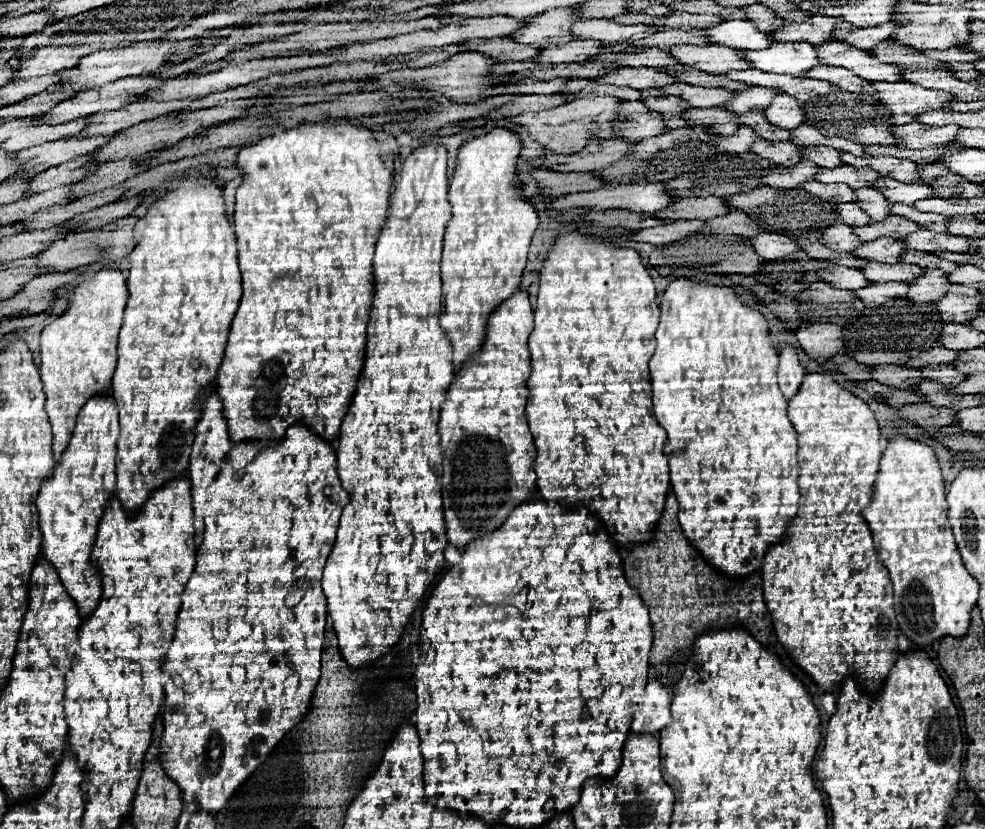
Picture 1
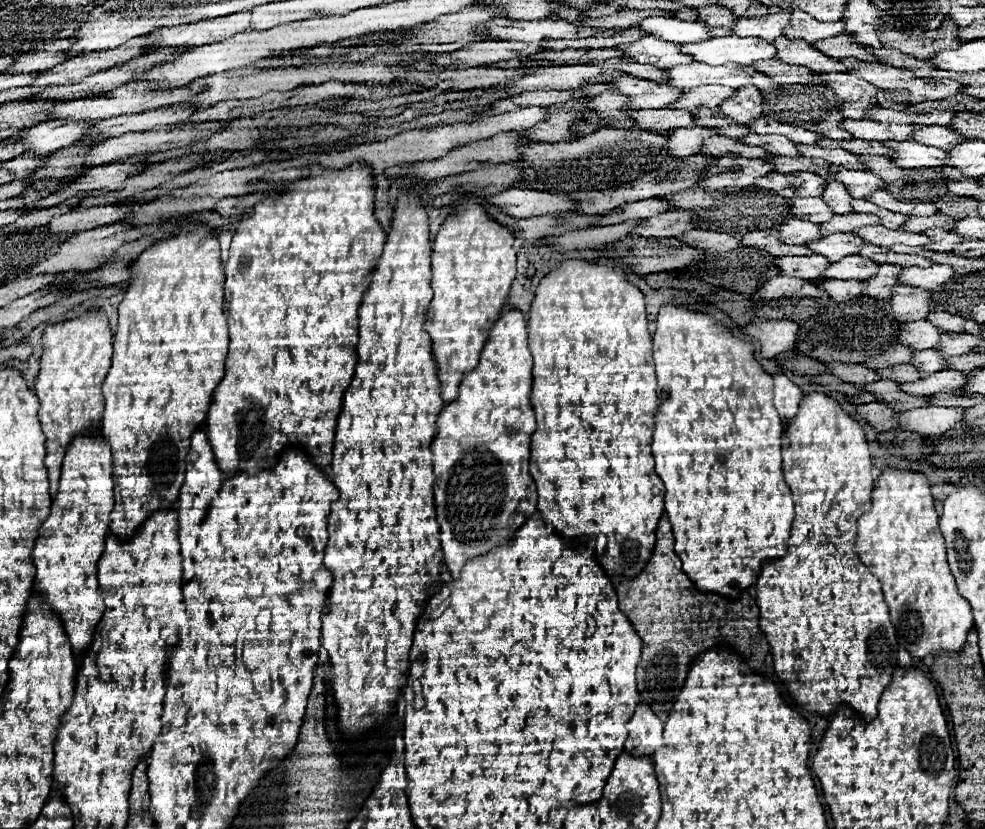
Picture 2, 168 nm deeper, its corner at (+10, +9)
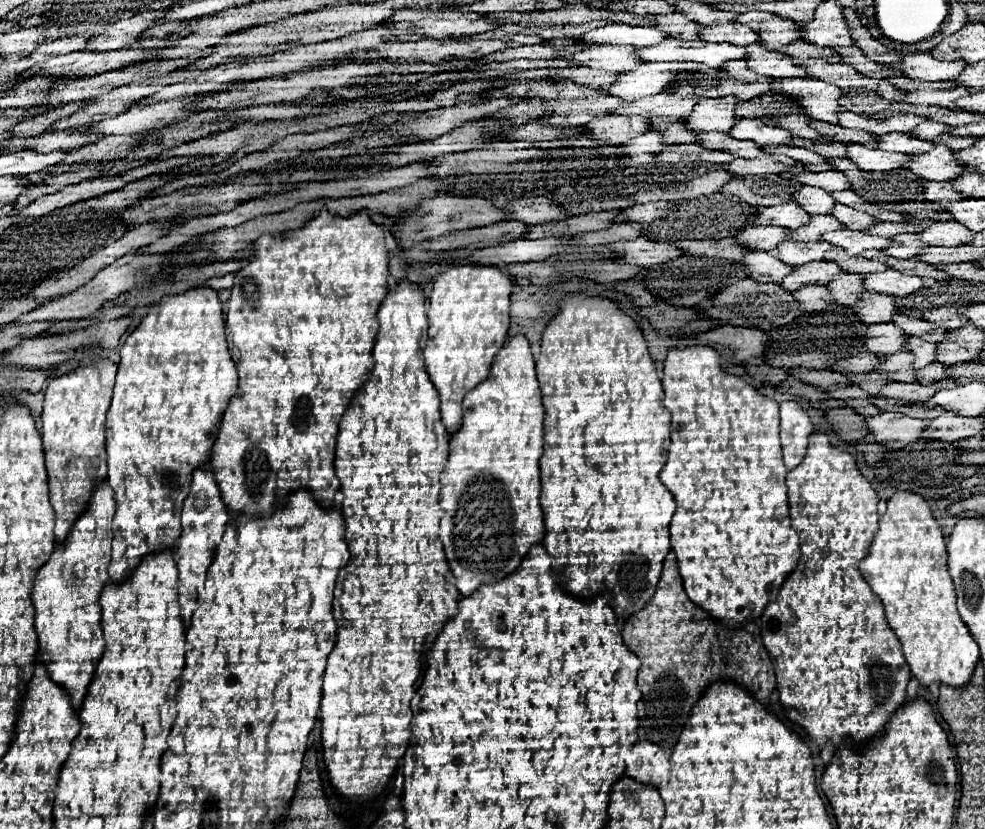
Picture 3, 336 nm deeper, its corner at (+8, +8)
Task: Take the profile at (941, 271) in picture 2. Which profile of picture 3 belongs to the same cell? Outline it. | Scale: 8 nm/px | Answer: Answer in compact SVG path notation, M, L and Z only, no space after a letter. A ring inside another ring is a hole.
M887 269L883 273L871 273L865 275L865 287L875 293L889 293L889 295L909 295L923 287L927 287L927 281L921 277L905 275L895 269Z

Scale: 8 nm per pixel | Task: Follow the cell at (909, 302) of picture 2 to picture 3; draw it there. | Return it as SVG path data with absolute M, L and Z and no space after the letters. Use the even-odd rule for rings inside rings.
M869 293L853 307L863 323L885 323L897 313L895 297L885 293Z

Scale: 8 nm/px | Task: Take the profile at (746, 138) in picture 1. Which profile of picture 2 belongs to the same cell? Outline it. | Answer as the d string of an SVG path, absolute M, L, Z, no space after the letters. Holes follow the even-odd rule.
M677 128L671 130L669 136L669 144L667 150L675 156L675 158L687 158L691 154L697 154L697 150L701 148L701 144L711 138L715 134L715 130L711 128Z

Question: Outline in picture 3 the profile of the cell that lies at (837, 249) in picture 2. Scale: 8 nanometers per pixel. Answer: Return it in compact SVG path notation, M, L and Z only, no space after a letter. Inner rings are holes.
M783 241L783 245L779 245L779 259L789 263L789 265L805 265L811 261L823 261L827 251L831 251L833 245L827 241L819 241L819 243L801 243L801 241Z

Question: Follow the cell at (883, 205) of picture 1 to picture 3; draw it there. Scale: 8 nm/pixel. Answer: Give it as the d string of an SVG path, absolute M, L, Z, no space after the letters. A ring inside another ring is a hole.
M805 185L795 195L795 201L803 209L807 209L811 215L817 215L817 213L829 215L829 213L833 213L833 207L835 207L835 199L831 197L831 193L827 193L825 189L819 189L819 187L809 187L809 185Z

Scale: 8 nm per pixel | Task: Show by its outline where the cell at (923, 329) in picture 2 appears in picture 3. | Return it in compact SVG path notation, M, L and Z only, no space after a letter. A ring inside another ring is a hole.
M877 323L869 325L867 329L867 351L875 355L891 355L897 351L905 351L911 335L907 335L899 325L895 323Z

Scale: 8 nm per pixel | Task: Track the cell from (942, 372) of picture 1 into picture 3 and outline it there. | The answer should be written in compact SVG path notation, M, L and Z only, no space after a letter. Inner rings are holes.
M879 371L853 375L853 377L851 377L851 381L853 381L855 385L861 385L861 387L863 387L865 391L869 391L873 397L877 397L877 395L879 395L879 391L881 391L881 387L889 383L889 379L881 377L881 373L879 373Z

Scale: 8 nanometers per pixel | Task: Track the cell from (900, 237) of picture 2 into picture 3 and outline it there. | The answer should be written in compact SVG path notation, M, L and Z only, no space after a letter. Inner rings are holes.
M841 229L841 231L833 231L833 233L825 233L823 239L831 241L837 247L843 247L851 255L857 255L857 253L861 253L865 249L885 249L889 245L897 245L893 239L869 235L865 231L851 231L851 229Z

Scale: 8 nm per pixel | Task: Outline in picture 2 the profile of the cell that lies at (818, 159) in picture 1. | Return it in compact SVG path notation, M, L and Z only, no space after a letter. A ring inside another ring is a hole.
M747 134L743 138L737 138L737 142L747 146L761 146L771 156L799 156L797 144L791 140L785 140L783 136L759 136L759 134Z

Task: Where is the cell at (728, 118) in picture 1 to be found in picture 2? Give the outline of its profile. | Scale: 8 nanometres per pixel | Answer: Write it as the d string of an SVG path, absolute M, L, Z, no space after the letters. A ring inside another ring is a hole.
M637 110L629 112L629 118L635 122L637 128L641 130L653 130L653 132L667 132L679 126L691 126L693 124L693 114L687 110Z

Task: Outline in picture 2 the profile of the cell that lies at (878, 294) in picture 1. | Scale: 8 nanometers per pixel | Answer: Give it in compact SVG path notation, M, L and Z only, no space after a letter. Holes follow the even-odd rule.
M821 280L817 286L825 294L829 294L829 298L833 298L835 302L847 302L847 300L861 294L863 282L855 282L855 280Z

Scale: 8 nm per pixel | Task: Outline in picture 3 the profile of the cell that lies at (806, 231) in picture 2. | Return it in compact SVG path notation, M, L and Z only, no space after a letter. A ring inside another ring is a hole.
M751 225L747 227L737 241L743 245L749 245L751 249L759 249L759 251L773 251L777 249L779 243L789 241L789 229L785 227L775 227L775 225Z

